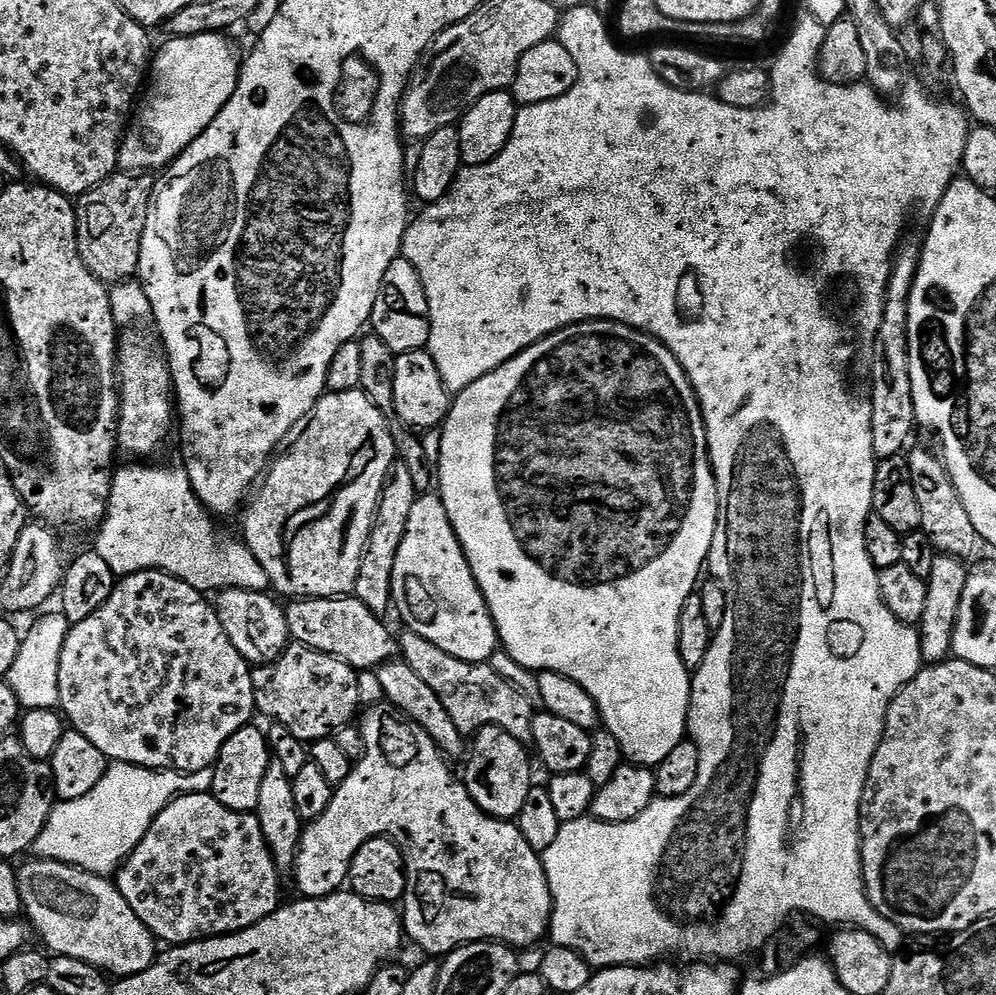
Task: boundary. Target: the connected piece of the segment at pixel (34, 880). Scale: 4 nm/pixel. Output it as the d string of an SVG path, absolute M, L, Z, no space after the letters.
M32 858L29 864L19 865L16 873L18 890L24 903L23 915L28 915L27 923L44 939L43 947L49 953L66 958L78 958L90 966L99 968L105 974L116 978L133 976L146 970L156 961L158 941L152 931L130 910L126 898L116 889L111 879L95 876L81 868L64 864L60 860L41 860Z

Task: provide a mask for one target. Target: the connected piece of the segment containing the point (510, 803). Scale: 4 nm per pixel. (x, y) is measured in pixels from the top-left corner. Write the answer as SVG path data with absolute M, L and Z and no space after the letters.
M485 726L475 733L476 741L472 744L472 753L468 756L468 769L462 772L462 779L468 787L470 798L474 798L476 805L487 816L515 821L523 804L526 803L526 794L530 794L534 787L533 761L530 759L529 749L524 749L506 729L500 727Z

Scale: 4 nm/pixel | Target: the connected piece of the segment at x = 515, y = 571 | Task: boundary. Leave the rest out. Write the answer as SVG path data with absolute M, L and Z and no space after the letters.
M613 320L571 324L531 344L513 360L498 366L498 370L466 386L451 401L448 419L442 425L443 432L440 460L438 456L438 495L446 506L446 514L476 584L488 603L503 651L508 652L514 662L537 674L557 672L578 682L578 686L594 698L603 727L620 743L621 753L631 763L641 766L660 764L674 746L685 740L688 732L692 676L678 654L678 618L686 598L697 591L700 571L705 571L720 505L716 475L712 473L712 462L708 458L704 416L688 375L666 345L635 328L615 324Z

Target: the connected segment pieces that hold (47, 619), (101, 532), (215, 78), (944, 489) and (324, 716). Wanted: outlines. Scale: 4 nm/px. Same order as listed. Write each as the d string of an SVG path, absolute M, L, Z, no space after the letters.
M45 611L41 620L32 624L29 632L23 633L18 658L14 658L14 666L10 666L6 682L14 690L21 709L56 708L60 702L58 690L58 670L62 658L62 646L68 637L69 623L63 611Z
M156 462L132 463L136 464L115 469L108 512L95 533L94 551L117 577L133 576L136 572L166 572L205 594L216 594L226 588L269 591L266 570L247 544L220 545L217 521L196 497L185 468L159 468L152 464Z
M207 32L197 36L178 36L169 39L169 44L159 45L150 64L150 75L142 92L142 99L131 117L120 141L119 167L129 174L140 174L143 168L167 169L176 157L182 155L192 143L218 118L218 114L230 102L240 77L241 53L236 53L227 35Z
M914 448L907 453L907 458L910 482L914 482L914 494L918 498L919 508L922 509L920 531L930 538L937 553L968 558L975 550L976 544L978 545L974 522L970 522L970 514L966 514L966 506L962 506L962 498L958 498L958 490L946 470L943 459L935 451L932 453L924 448Z
M289 643L277 660L252 668L256 712L269 716L272 724L286 726L294 738L305 742L335 737L338 729L349 727L357 719L360 676L357 669L330 654L305 644Z

